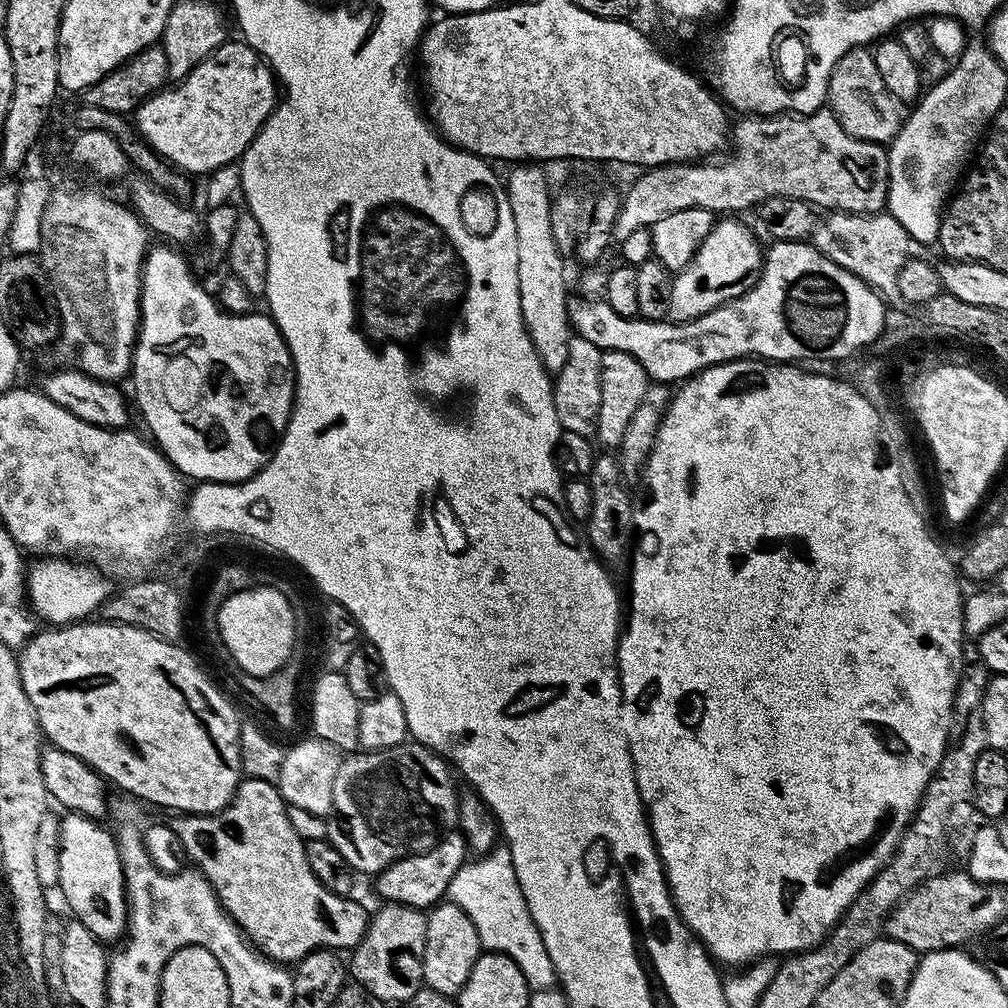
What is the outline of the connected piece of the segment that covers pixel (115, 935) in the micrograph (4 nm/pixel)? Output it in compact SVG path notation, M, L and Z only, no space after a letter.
M68 812L60 821L60 883L58 892L64 895L71 915L86 926L101 942L119 941L128 927L128 901L124 894L124 874L115 835L104 829L103 823L84 816L81 812Z

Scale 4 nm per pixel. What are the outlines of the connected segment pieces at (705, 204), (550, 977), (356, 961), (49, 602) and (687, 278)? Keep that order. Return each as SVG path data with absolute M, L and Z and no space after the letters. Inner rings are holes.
M830 110L775 116L745 115L737 124L735 121L731 129L731 148L729 156L721 155L707 162L659 164L656 168L641 171L641 176L629 186L628 193L623 193L620 213L616 219L615 239L622 241L633 230L651 228L654 222L658 222L658 218L666 218L666 214L674 214L674 210L705 208L713 214L740 214L736 212L743 208L755 209L771 196L793 196L820 210L857 212L860 216L885 211L889 194L889 149L883 143L854 138Z
M497 846L474 860L465 862L458 874L454 874L447 899L466 910L470 922L474 922L474 930L478 930L481 945L487 951L509 956L520 967L529 989L551 989L557 983L556 971L550 962L550 954L546 954L546 942L542 942L542 934L536 929L526 906L522 886L518 886L510 850L506 846Z
M384 902L379 906L381 908L377 912L371 913L366 934L351 949L346 972L371 999L373 996L384 1004L404 1006L414 998L414 994L418 994L420 988L425 987L422 962L428 917L421 909L405 904Z
M40 558L26 572L26 599L41 621L49 620L52 626L63 626L83 621L97 611L108 599L108 580L88 562L77 562L72 558ZM80 563L80 564L75 564Z
M736 218L717 219L716 225L706 234L706 242L698 246L698 254L680 272L675 273L670 294L671 319L693 320L726 301L738 298L756 285L760 268L764 264L762 244L752 237L752 232Z

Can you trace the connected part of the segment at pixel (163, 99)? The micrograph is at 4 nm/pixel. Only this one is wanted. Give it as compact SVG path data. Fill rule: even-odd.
M235 39L218 46L218 50L198 62L198 66L194 66L184 80L157 92L134 113L134 127L140 139L145 140L161 160L181 173L211 174L220 167L237 163L278 106L278 81L272 74L271 66L243 39Z

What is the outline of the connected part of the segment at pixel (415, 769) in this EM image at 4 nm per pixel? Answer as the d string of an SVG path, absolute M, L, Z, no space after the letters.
M405 742L381 752L357 750L345 755L334 778L334 802L332 814L327 817L327 839L356 874L375 874L404 856L428 852L442 839L445 829L457 823L460 796L455 779L448 761L431 752L425 744Z

